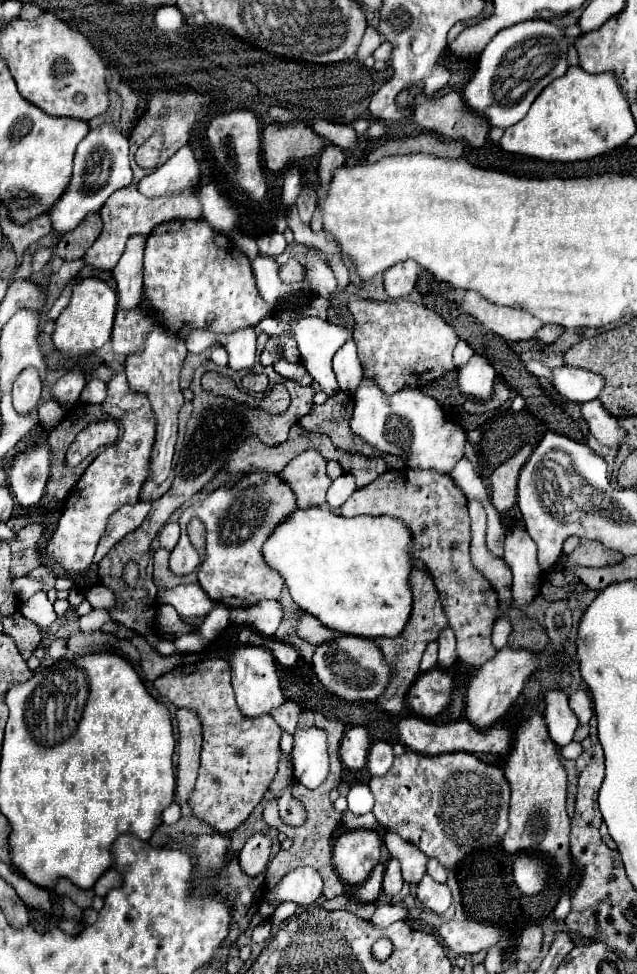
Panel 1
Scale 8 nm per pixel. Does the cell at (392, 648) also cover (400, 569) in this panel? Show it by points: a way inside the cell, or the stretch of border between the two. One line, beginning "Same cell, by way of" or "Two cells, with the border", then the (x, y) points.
Two cells, with the border (375, 640), (379, 638), (395, 639), (406, 628), (413, 609), (413, 591), (410, 575), (417, 566)

